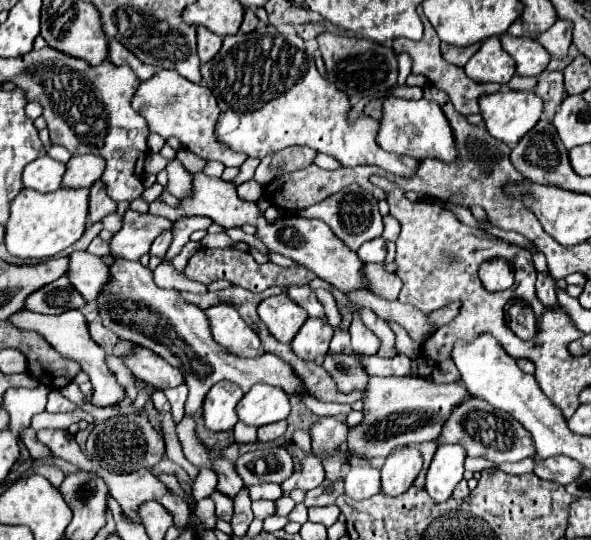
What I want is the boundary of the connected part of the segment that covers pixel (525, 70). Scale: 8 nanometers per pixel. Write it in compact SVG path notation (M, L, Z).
M502 35L500 37L502 47L508 55L512 55L512 59L516 61L516 73L522 77L538 77L548 61L550 55L546 53L546 49L536 41L536 39L526 39L526 37L510 37L510 35Z

